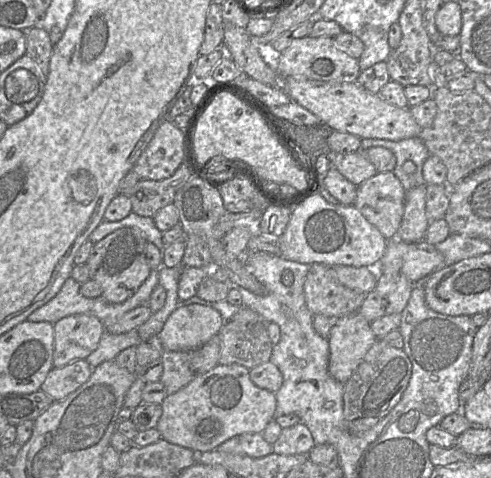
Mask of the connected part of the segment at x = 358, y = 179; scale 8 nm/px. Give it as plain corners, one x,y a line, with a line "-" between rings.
360,149
354,153
331,154
331,166
356,186
377,174
375,166

